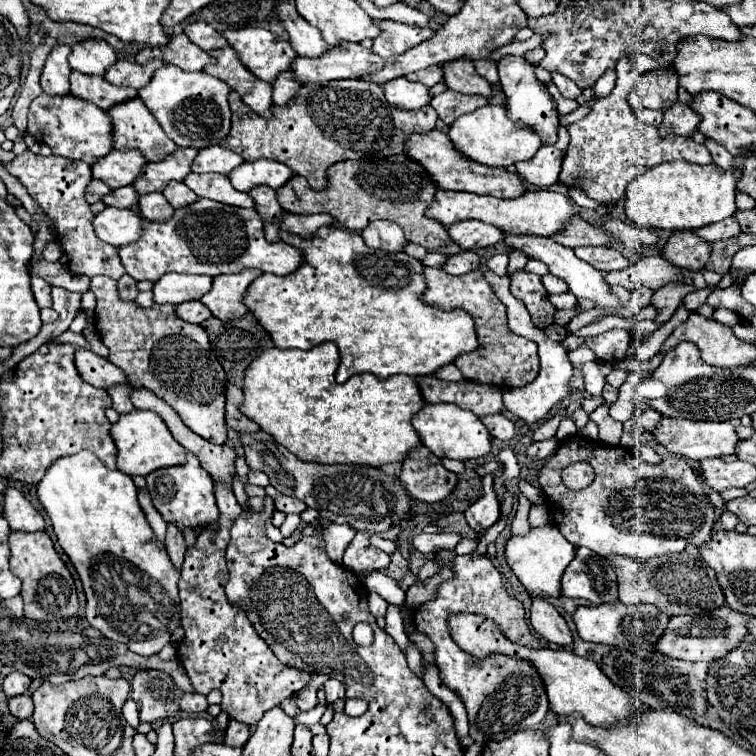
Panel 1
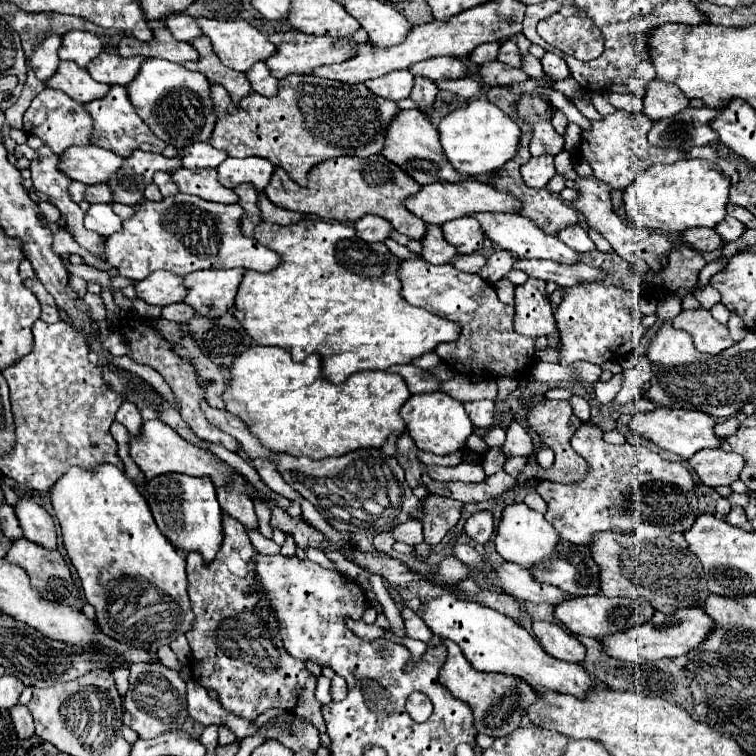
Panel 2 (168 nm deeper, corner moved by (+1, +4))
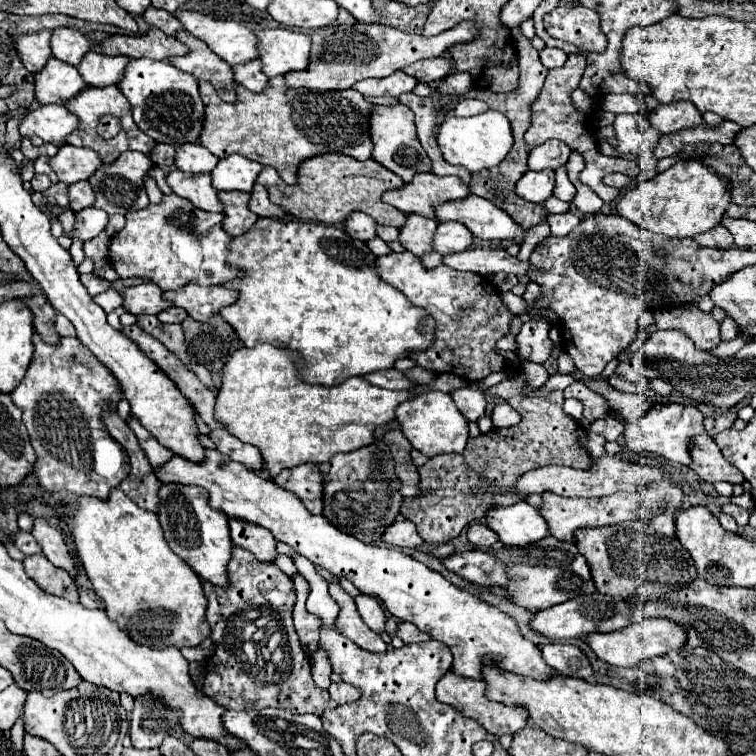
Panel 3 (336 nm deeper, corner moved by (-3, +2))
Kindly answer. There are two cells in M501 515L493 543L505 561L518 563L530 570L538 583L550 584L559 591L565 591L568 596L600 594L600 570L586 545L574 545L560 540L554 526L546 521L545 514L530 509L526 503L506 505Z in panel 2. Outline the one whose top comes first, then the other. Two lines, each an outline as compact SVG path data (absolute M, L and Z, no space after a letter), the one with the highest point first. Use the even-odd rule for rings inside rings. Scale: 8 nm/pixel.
M514 502L506 505L501 515L493 543L497 553L505 561L518 563L519 566L529 570L533 566L539 566L541 562L549 561L554 556L560 537L554 530L554 526L546 521L545 514L530 509L526 503Z
M559 540L554 556L529 570L538 583L550 584L568 596L600 594L600 570L586 545Z

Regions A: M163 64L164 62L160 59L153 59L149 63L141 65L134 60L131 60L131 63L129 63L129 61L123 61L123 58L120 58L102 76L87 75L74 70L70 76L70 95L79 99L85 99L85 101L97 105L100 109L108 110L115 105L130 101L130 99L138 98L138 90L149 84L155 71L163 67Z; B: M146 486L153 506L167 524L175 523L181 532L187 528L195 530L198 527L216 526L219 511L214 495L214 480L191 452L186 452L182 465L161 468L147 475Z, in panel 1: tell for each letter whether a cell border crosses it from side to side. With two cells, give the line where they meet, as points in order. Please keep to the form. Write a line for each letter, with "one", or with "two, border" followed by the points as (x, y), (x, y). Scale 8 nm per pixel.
A: two, border (101, 76), (117, 86), (130, 86), (137, 90)
B: one

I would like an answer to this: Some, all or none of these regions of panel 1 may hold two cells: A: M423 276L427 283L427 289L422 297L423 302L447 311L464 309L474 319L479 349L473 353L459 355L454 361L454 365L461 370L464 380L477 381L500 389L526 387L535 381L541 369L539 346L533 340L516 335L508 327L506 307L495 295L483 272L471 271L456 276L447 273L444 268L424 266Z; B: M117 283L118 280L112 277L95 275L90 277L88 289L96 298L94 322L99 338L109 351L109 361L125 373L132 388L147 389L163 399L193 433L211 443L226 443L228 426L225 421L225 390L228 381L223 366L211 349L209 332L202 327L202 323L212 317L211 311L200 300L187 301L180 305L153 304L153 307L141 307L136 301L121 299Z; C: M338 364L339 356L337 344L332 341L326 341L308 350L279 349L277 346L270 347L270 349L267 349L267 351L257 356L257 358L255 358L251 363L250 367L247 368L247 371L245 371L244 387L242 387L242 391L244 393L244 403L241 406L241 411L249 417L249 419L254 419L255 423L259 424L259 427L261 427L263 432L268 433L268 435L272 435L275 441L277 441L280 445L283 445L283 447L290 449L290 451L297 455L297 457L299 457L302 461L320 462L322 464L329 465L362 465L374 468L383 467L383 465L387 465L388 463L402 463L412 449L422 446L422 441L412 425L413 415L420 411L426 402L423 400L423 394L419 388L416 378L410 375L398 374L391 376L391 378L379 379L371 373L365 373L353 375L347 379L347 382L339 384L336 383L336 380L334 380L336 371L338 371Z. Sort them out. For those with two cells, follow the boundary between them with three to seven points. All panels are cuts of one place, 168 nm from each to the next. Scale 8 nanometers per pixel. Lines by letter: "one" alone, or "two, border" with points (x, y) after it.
A: one
B: two, border (176, 305), (175, 313), (180, 318), (201, 325)
C: one

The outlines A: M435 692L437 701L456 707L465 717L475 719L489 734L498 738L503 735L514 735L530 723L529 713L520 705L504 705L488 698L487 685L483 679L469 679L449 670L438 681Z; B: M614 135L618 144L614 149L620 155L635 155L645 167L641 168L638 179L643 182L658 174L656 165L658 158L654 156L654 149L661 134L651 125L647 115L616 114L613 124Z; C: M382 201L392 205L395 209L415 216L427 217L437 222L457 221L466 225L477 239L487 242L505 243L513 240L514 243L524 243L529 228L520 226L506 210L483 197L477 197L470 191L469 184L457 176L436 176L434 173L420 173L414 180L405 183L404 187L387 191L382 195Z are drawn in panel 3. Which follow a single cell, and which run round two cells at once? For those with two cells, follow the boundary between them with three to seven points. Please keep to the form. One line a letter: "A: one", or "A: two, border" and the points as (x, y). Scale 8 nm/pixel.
A: one
B: one
C: two, border (473, 195), (467, 196), (464, 199), (447, 200), (439, 204), (435, 210), (437, 219)

